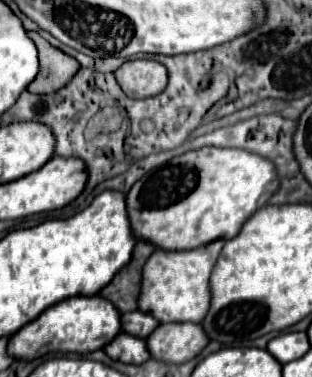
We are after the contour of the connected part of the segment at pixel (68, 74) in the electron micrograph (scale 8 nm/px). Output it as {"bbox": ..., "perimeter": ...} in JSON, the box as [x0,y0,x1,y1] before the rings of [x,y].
{"bbox":[28,31,80,95],"perimeter":[[[28,31],[28,35],[36,43],[38,53],[40,53],[40,75],[30,83],[28,91],[46,95],[46,93],[54,93],[66,87],[68,81],[78,73],[80,63],[76,63],[74,57],[68,57],[60,49],[52,47],[36,31]]]}

